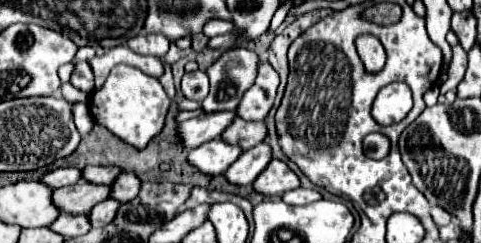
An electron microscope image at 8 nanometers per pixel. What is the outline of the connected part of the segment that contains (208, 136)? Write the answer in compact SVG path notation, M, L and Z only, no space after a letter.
M236 111L202 113L194 119L182 121L178 125L178 135L188 149L196 149L206 141L212 141L224 133L224 129L234 121Z

